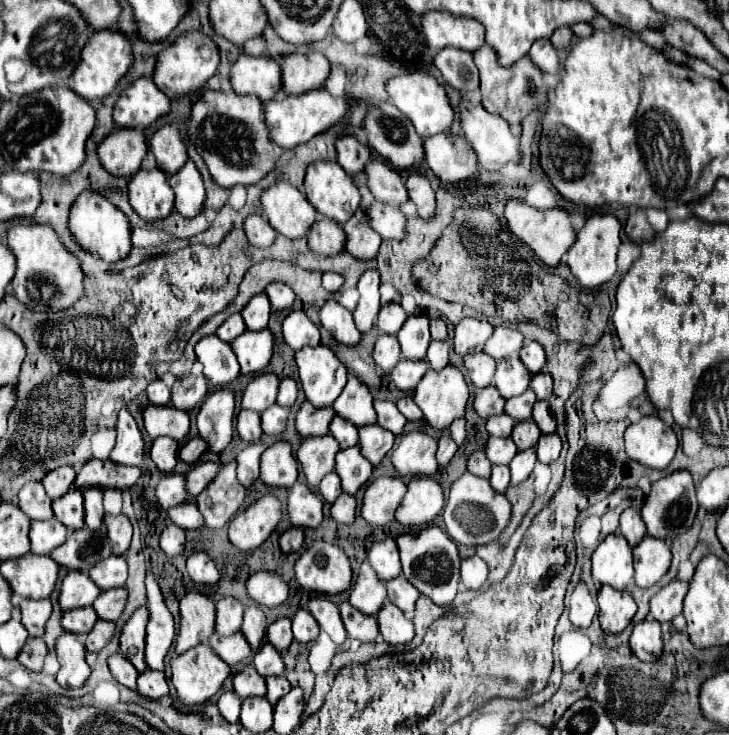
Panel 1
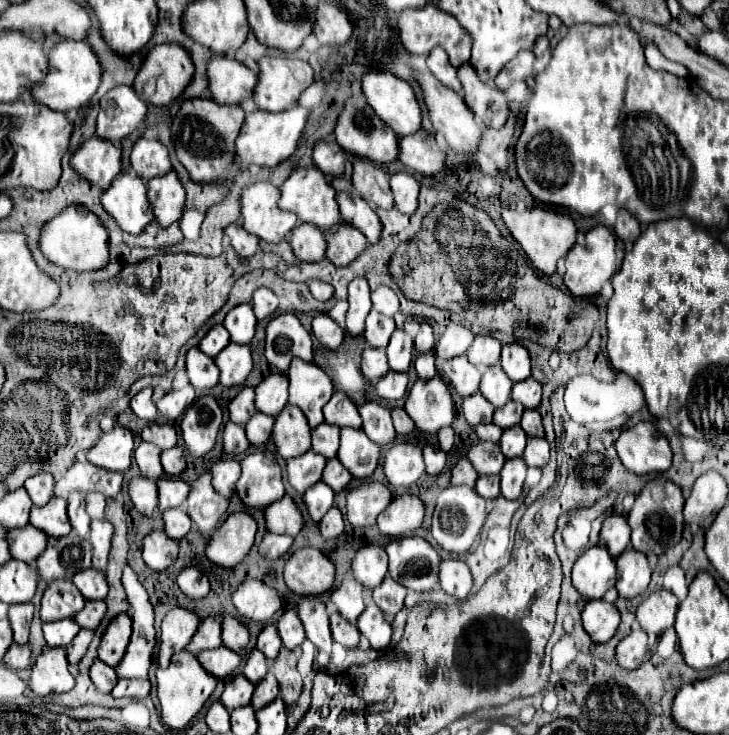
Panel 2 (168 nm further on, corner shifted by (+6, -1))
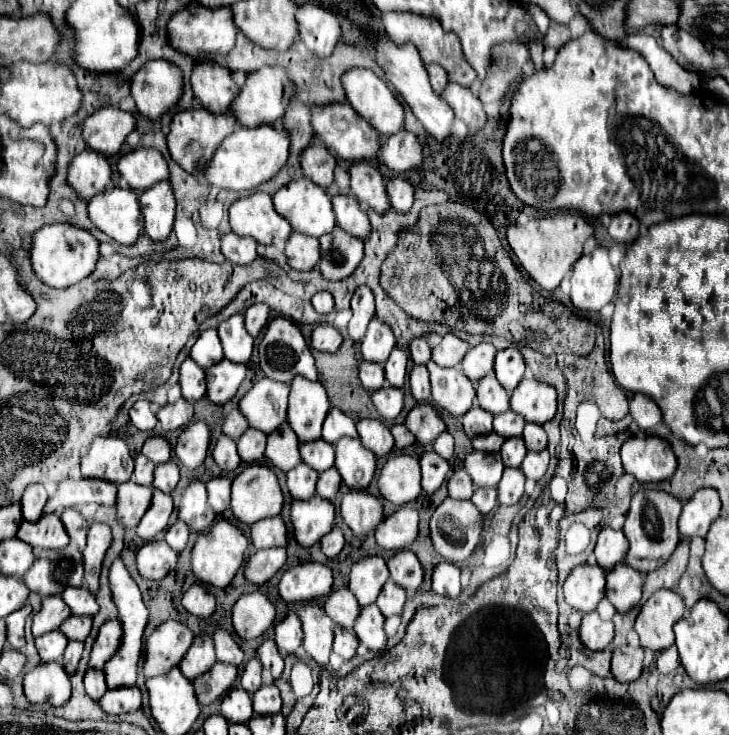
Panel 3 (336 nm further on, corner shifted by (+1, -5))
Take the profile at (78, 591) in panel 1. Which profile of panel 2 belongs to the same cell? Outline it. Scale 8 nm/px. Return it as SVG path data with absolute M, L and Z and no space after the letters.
M58 579L52 581L42 597L42 609L40 617L42 621L58 621L66 617L74 617L82 607L86 599L76 591L76 585L70 579Z

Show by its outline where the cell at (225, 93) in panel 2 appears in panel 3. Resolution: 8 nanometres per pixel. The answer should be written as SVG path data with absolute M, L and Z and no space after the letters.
M197 61L191 75L191 89L195 99L211 113L225 113L239 93L229 69L221 61Z

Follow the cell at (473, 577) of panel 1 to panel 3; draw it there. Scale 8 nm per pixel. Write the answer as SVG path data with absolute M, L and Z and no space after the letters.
M441 561L435 569L433 569L433 575L431 575L431 587L437 595L443 595L443 597L459 597L461 595L461 581L459 581L459 567L455 567L453 563L449 561Z

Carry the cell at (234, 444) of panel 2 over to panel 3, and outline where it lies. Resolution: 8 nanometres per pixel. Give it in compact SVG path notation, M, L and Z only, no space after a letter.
M221 435L213 447L213 459L223 471L235 471L241 465L241 459L237 455L237 445L233 439Z

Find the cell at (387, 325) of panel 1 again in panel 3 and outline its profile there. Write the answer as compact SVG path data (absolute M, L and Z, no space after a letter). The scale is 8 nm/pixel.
M377 317L371 319L367 335L361 343L361 355L365 361L371 363L385 363L385 359L389 359L391 349L395 347L395 335L391 331L391 327L383 321L379 321Z

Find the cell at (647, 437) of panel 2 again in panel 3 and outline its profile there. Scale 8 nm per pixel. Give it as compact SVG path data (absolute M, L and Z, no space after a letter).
M633 435L621 447L621 459L625 473L633 475L639 483L659 483L669 479L677 469L677 459L673 455L671 445L665 439L649 437L649 435Z

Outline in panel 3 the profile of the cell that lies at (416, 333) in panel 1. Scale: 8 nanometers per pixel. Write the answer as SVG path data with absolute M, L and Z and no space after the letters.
M395 347L391 351L391 357L385 361L385 379L391 387L403 387L405 383L405 371L407 371L407 351Z

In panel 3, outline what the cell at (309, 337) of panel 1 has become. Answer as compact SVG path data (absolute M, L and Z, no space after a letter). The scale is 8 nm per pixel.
M273 315L271 321L267 323L263 341L259 343L259 369L263 371L265 377L281 383L289 383L295 375L303 375L311 381L317 381L317 369L311 349L307 347L299 327L291 319L285 319L283 315Z

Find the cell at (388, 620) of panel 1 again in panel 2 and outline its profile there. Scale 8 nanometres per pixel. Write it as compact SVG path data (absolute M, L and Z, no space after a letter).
M374 603L368 605L358 617L358 629L374 649L386 649L390 645L392 625Z

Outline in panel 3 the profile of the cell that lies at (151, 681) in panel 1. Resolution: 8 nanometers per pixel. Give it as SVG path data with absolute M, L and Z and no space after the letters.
M135 685L133 687L109 689L97 703L109 715L131 713L131 711L137 711L141 707L141 693Z

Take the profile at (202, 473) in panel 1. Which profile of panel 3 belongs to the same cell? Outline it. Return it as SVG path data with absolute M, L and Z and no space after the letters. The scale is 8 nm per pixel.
M153 491L153 499L151 499L151 505L149 505L149 511L143 515L141 523L135 529L137 537L141 537L145 541L155 539L167 527L171 511L173 511L171 495L165 495L161 491Z

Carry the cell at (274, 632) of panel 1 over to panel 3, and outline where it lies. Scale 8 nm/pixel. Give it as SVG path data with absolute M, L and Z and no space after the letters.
M267 639L267 641L263 641L259 645L257 657L259 657L263 669L267 669L273 679L277 679L283 673L283 655L279 653L279 649L277 649L273 639Z

